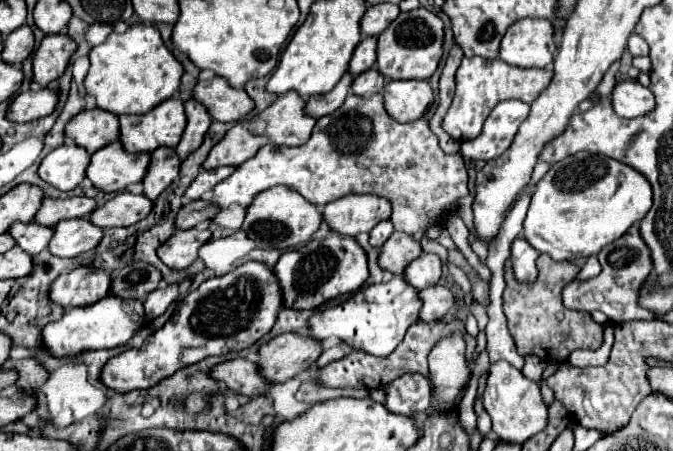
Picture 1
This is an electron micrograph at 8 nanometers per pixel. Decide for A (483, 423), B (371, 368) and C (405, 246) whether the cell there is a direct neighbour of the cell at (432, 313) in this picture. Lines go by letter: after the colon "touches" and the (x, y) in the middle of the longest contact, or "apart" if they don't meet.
A: apart
B: touches (428, 321)
C: apart

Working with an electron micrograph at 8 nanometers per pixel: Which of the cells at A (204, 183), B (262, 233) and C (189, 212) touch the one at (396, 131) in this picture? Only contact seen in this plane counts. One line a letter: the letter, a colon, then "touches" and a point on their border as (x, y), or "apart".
A: touches (221, 181)
B: touches (286, 187)
C: touches (213, 203)

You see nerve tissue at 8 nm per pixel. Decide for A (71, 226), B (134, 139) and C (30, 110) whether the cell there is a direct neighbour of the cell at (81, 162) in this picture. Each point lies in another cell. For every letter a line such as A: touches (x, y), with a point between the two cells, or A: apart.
A: apart
B: apart
C: apart

